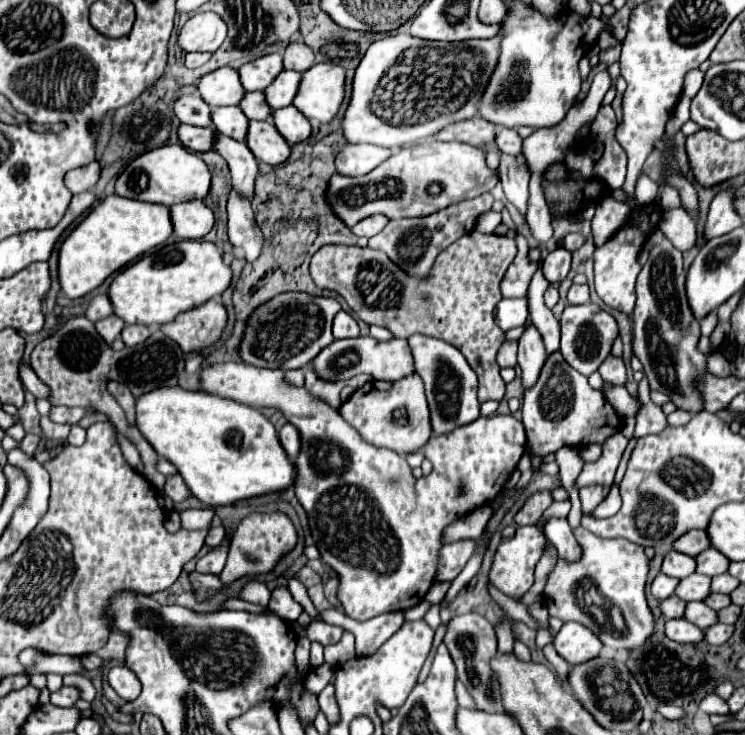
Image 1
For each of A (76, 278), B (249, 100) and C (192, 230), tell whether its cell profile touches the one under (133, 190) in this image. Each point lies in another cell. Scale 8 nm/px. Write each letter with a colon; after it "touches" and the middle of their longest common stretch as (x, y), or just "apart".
A: touches (141, 200)
B: apart
C: touches (186, 201)

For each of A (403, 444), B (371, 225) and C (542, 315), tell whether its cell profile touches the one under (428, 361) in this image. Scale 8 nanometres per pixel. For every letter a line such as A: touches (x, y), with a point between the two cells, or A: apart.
A: touches (426, 401)
B: apart
C: apart

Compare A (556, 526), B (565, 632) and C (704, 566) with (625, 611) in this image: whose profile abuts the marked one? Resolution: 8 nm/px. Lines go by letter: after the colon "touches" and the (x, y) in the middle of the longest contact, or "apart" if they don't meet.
A: touches (578, 546)
B: touches (589, 629)
C: apart

